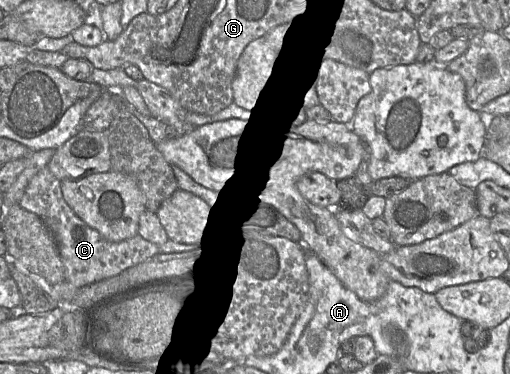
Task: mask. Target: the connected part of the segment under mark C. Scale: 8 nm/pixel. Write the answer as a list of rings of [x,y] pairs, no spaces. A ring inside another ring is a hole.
[[[46,166],[29,182],[19,205],[36,214],[51,231],[65,267],[66,281],[77,288],[119,275],[159,253],[160,246],[139,234],[132,238],[111,242],[86,224],[67,204],[62,195],[61,181]]]

